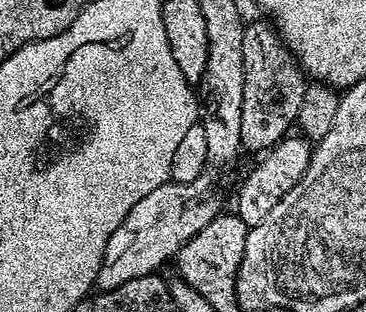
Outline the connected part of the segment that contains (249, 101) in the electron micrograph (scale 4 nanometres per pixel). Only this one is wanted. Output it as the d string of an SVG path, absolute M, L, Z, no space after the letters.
M250 22L244 30L244 102L240 110L240 138L247 153L265 154L286 139L295 127L302 96L308 87L302 69L276 39L271 25L266 24Z

